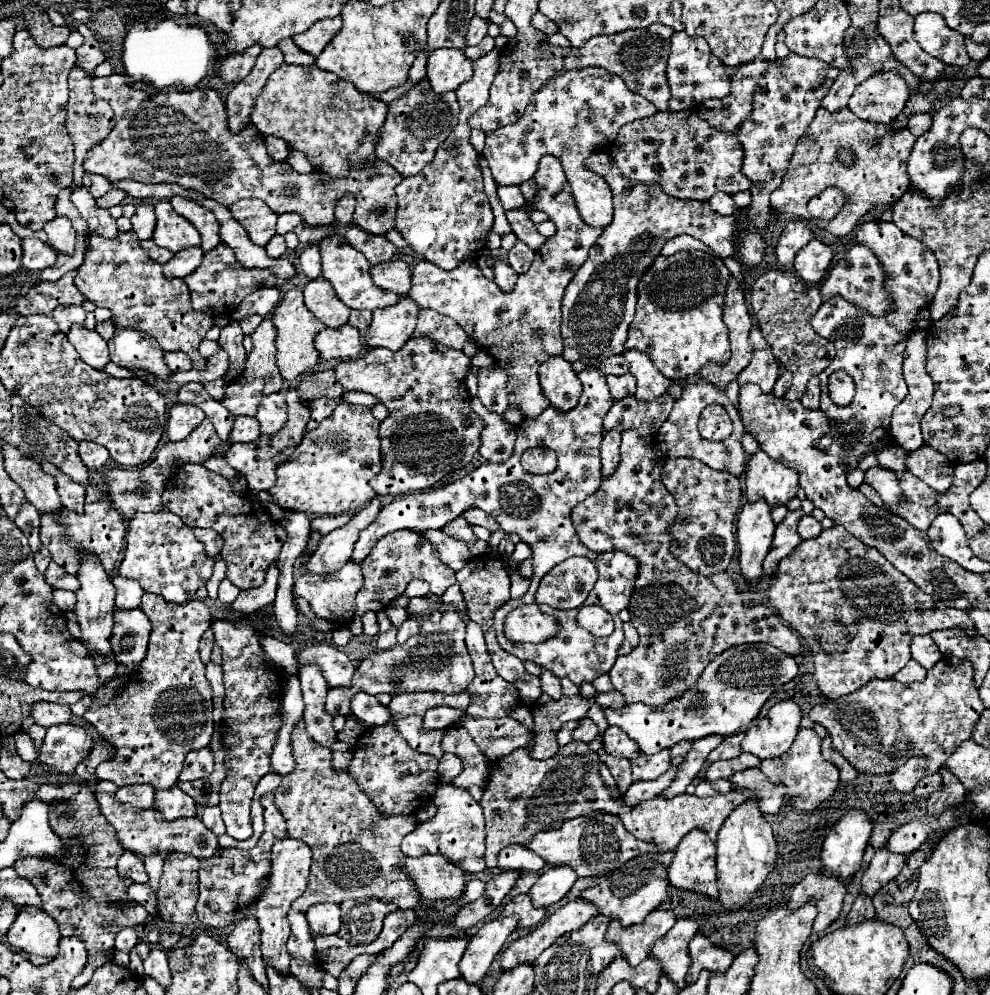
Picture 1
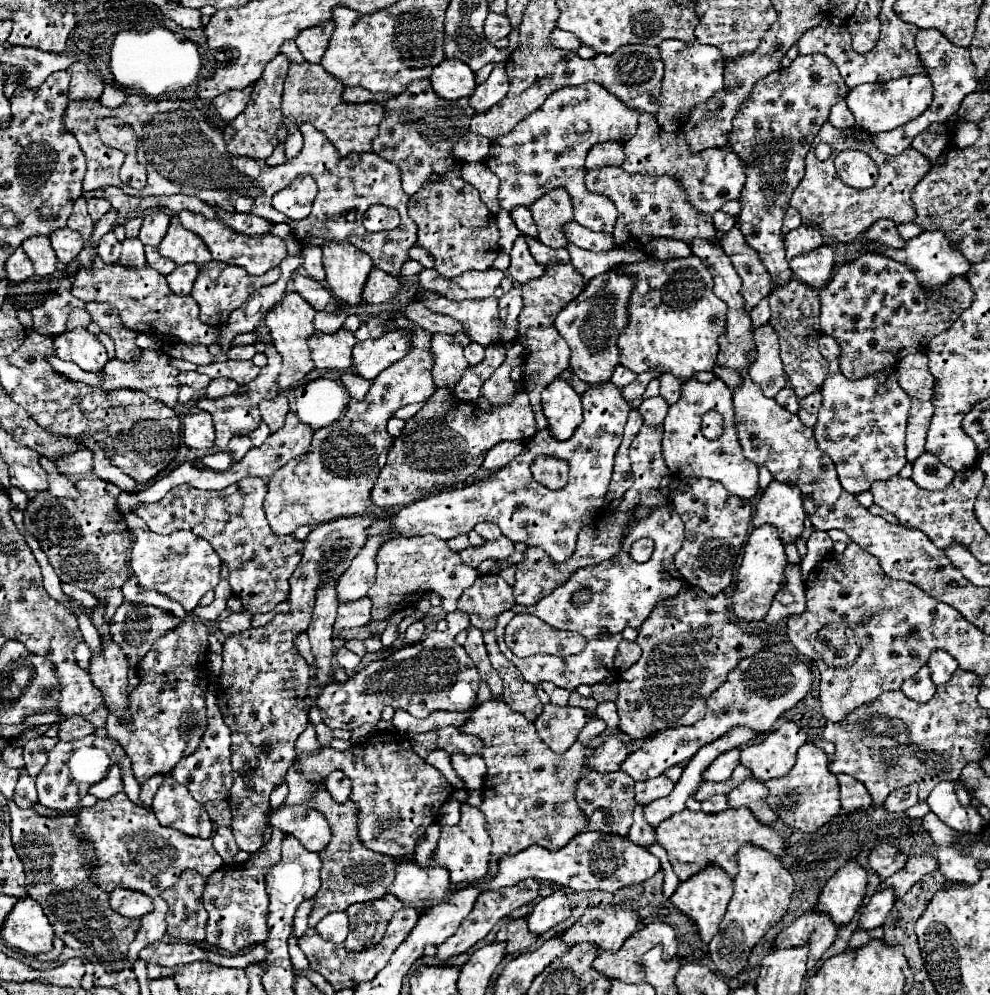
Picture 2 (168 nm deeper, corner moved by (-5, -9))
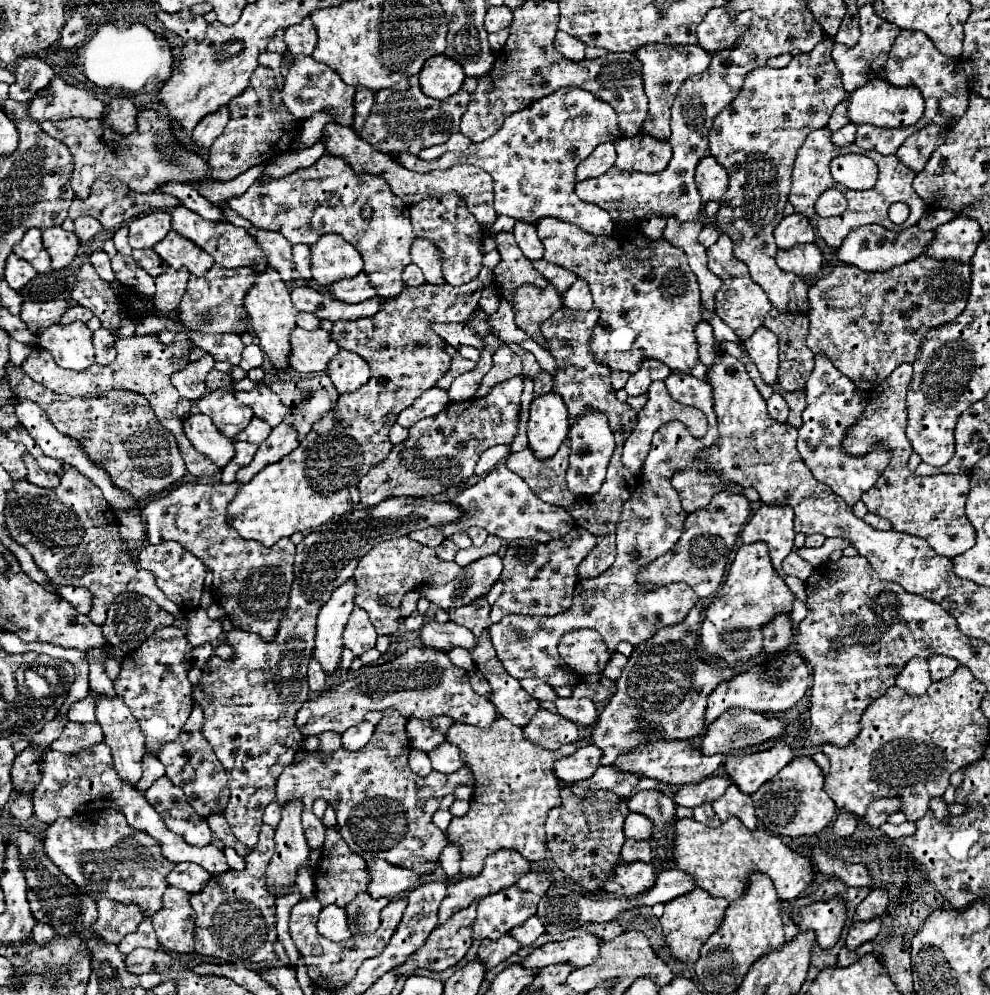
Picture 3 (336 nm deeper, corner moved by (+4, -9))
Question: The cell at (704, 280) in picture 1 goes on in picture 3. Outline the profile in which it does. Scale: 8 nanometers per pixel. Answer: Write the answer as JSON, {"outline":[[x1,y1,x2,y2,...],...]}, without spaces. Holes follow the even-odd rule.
{"outline":[[556,218,538,220,536,230,546,248,544,260,572,270,578,278,586,280,594,296,594,308,600,312,600,318,592,332,590,352,598,364,630,374,638,372,642,362,648,358,664,362,674,372,690,372,694,368,694,364,698,362,698,342,694,336,694,326,702,320,700,290,696,276,688,266,688,258,680,248,668,244,664,238,650,242,646,248,638,248,630,240,618,246,616,236,596,238,582,228,560,222]]}

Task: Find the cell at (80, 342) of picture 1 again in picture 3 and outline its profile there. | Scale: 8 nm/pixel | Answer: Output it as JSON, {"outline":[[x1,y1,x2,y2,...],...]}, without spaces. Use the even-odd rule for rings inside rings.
{"outline":[[72,322,68,326,64,324,52,324,38,336,38,346,52,352,58,366,68,370,86,370,94,362,94,346,92,346,92,332,84,322]]}

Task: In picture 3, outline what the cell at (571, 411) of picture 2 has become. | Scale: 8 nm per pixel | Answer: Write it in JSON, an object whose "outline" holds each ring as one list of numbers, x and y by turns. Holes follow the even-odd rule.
{"outline":[[544,394,532,400,528,420,528,448,536,458,550,458,556,454,570,430,568,410,558,394]]}

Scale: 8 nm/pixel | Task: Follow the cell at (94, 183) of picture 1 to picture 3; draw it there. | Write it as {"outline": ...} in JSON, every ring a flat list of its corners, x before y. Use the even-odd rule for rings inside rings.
{"outline":[[82,216,78,220,74,220,74,234,78,236,78,240,84,244,88,242,94,234,98,234,102,230,102,224,90,216]]}

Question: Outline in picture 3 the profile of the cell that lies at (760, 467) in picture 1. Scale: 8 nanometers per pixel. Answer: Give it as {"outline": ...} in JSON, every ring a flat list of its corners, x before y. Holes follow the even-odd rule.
{"outline":[[762,504,758,512,750,518,750,522,742,530,742,542,764,542,770,550,774,570,784,578,786,572,782,570,782,560,794,548,794,526,792,526,794,512,788,506,766,506]]}

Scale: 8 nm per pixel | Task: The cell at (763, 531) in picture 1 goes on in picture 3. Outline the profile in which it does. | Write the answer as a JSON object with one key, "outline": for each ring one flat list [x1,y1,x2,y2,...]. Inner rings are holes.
{"outline":[[744,544,736,552,726,582,706,608,700,630,700,646,708,656,720,658,732,668,738,664,748,664,762,652,762,626,772,622,778,614,790,614,792,602,794,594,774,572,768,560,766,544]]}

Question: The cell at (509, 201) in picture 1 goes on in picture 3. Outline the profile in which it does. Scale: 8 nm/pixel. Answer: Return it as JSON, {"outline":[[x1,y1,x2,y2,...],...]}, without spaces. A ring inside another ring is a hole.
{"outline":[[518,222,516,228,514,228,514,236,516,236,516,242,518,242,520,250,524,252,524,256,528,260,542,260,544,246,542,246,542,242,536,234,536,228,532,224]]}

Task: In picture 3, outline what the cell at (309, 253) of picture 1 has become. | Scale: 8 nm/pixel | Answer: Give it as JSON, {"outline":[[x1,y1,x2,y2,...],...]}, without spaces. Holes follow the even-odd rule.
{"outline":[[304,244,292,246,292,258,294,258,294,268,300,272,304,280,310,280,310,248]]}

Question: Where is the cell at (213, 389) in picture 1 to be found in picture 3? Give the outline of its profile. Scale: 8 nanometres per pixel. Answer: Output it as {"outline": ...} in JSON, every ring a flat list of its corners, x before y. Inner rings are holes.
{"outline":[[210,370,208,376,206,376,206,386,210,390,216,390,216,388,230,388,232,384,232,378,224,372,218,372,218,370]]}

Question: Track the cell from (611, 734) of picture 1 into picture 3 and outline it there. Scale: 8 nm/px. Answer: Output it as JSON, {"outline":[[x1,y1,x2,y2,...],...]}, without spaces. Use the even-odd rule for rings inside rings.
{"outline":[[592,744,590,746,584,746,584,748,578,748,574,754,566,756,566,758,560,758,556,764,554,764,554,774,558,780,562,780,564,784,574,784,574,782,580,782,580,780,588,780,596,768,600,766,600,748,594,748]]}

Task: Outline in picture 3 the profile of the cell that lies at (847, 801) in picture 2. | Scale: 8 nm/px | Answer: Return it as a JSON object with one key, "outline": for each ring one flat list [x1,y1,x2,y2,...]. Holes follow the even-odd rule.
{"outline":[[840,810,838,812,838,818,836,818,834,826,832,826,832,832,838,838,850,838,856,832,856,824,858,824,858,820,856,820,854,814,848,814,848,812]]}

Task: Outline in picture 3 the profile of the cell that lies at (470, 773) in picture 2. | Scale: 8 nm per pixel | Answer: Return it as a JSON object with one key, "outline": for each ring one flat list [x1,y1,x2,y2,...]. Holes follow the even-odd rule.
{"outline":[[440,744,440,748,428,752,428,758,432,762,432,768,436,772,444,772,444,774,450,774,450,772,456,772,458,768,462,768,462,760,460,760,460,750,454,746,454,744]]}

